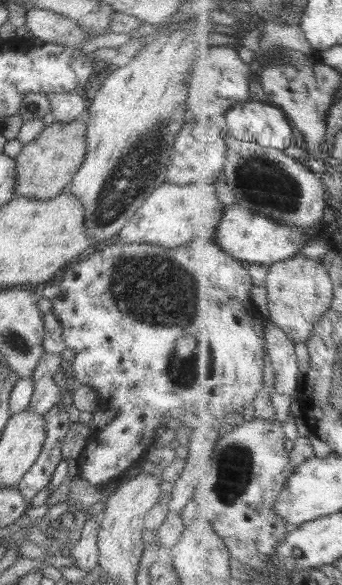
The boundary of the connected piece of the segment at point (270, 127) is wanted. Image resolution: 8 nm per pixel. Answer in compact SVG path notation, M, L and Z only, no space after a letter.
M252 100L235 106L221 120L231 135L286 151L294 145L292 120L282 107Z

